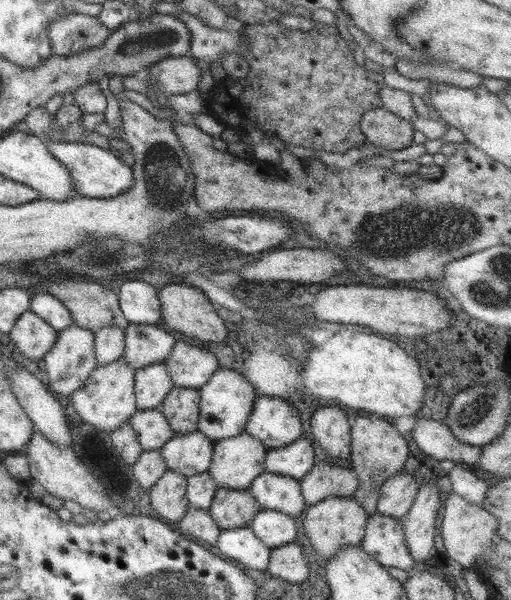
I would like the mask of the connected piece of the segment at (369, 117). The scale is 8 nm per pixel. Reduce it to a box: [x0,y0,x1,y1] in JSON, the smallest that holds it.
[360,107,414,151]

